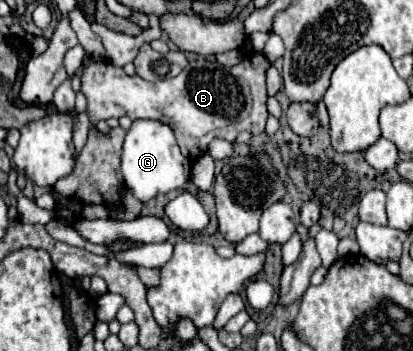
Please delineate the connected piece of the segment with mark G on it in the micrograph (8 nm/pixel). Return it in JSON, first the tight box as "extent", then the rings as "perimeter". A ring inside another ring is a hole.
{"extent":[122,120,192,204],"perimeter":[[[136,120],[126,134],[124,152],[122,152],[122,176],[124,186],[138,198],[142,204],[156,198],[158,194],[166,194],[184,186],[190,178],[192,162],[190,158],[180,154],[176,138],[166,124],[152,120]]]}

